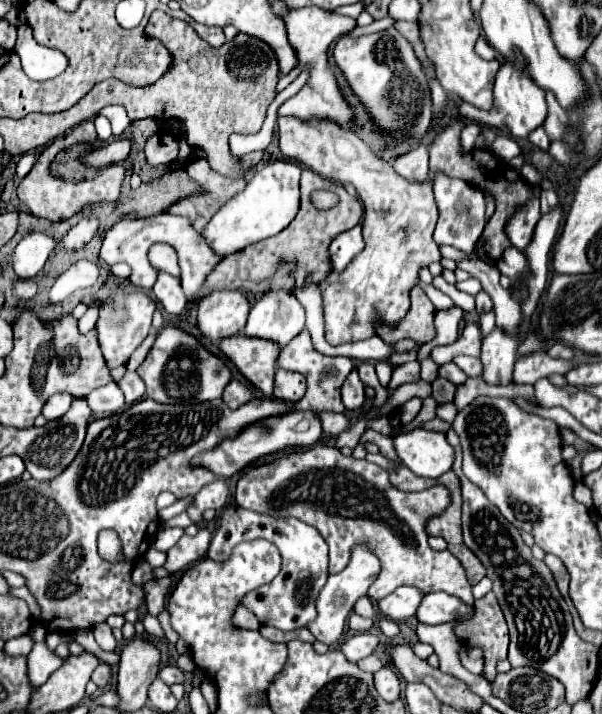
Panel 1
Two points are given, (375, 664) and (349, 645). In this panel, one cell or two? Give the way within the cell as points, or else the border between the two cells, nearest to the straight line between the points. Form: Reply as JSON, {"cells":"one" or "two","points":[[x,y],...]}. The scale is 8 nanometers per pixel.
{"cells":"two","points":[[356,664],[359,660],[362,660],[363,658],[370,656],[371,654],[377,653]]}

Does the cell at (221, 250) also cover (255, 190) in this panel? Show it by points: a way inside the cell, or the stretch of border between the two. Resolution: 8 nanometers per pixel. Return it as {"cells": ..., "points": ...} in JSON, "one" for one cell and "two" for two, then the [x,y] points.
{"cells":"one","points":[[229,220]]}

